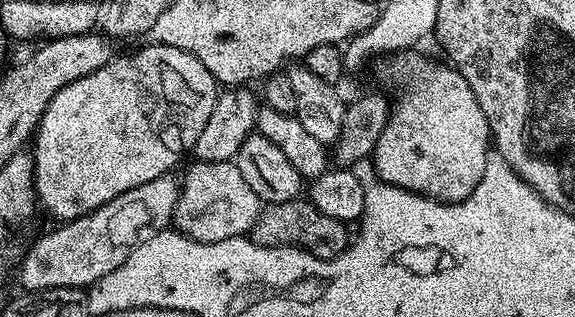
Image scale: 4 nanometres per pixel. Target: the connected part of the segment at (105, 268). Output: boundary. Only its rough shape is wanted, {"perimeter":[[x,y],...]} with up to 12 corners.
{"perimeter":[[154,178],[40,236],[24,292],[87,289],[173,223],[181,185]]}

